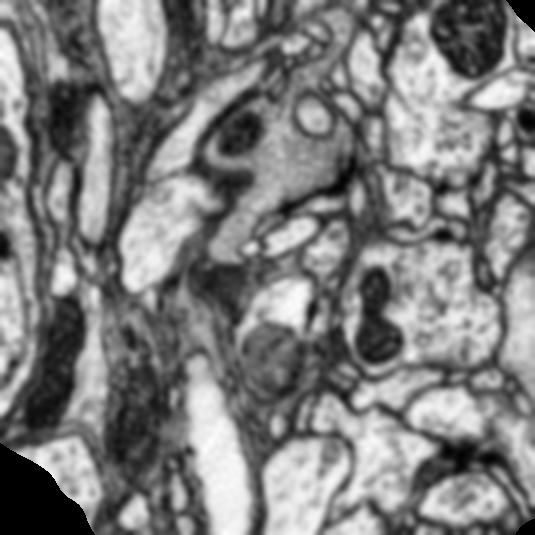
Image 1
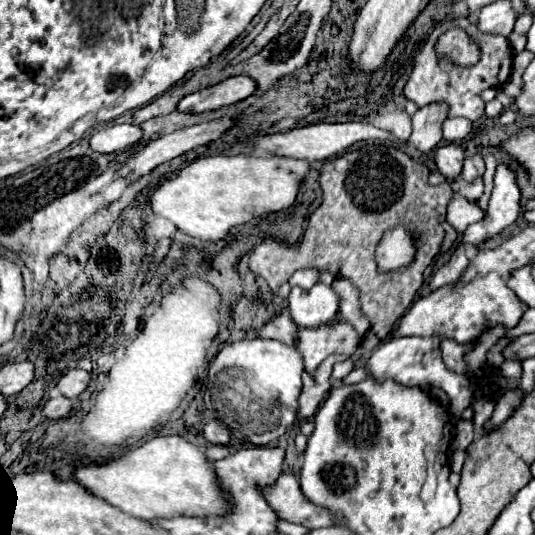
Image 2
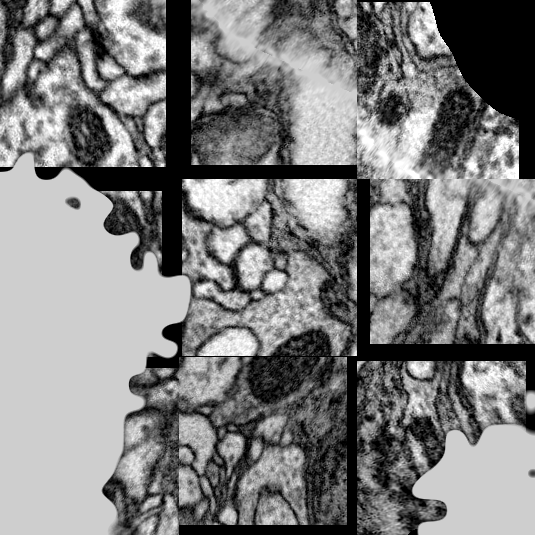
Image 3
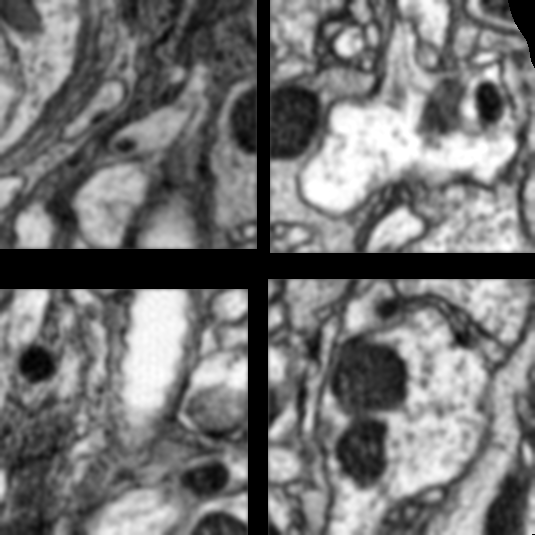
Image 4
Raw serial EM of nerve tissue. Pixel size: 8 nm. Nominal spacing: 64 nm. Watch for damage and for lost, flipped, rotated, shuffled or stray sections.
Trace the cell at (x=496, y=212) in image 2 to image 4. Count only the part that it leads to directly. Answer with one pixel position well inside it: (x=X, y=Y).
(x=432, y=14)

